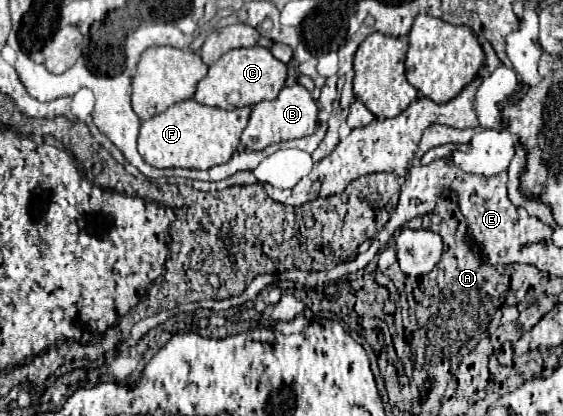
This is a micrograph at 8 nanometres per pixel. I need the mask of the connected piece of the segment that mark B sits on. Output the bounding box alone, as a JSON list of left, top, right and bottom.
[241,84,319,152]

